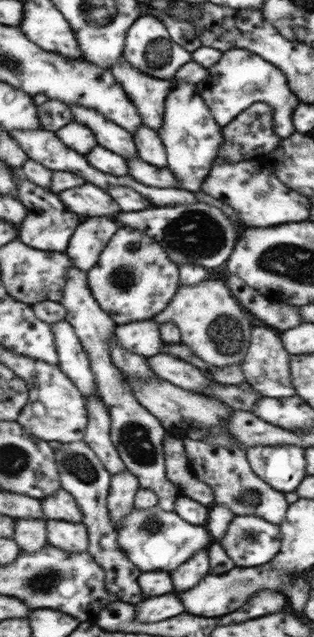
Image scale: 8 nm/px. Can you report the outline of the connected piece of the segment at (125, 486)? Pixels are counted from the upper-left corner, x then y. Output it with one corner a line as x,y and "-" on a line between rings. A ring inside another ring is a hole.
128,469
111,477
107,509
113,524
118,524
135,506
138,479

